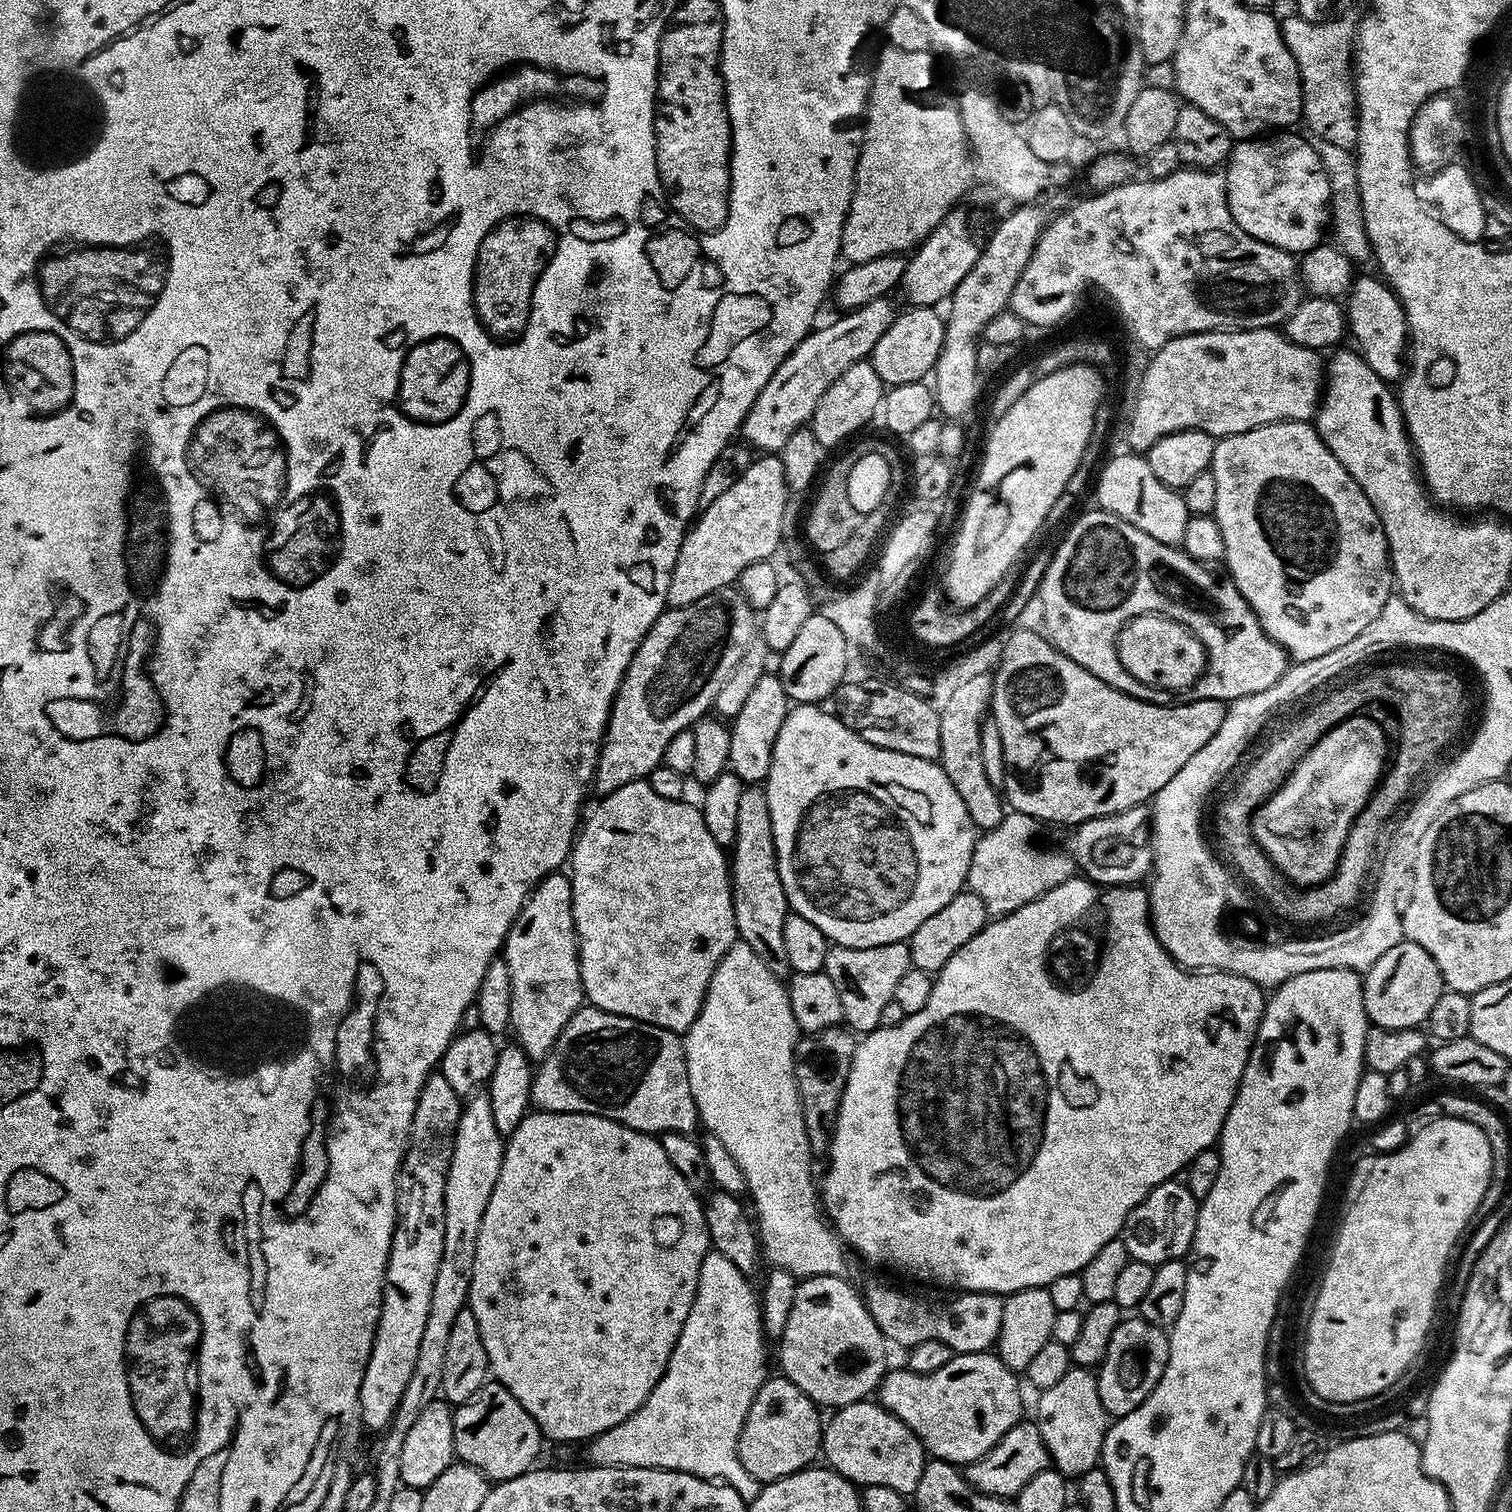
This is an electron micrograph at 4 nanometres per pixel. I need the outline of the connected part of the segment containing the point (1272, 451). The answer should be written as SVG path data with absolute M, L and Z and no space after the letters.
M1284 420L1280 424L1267 424L1254 430L1246 430L1242 434L1221 436L1216 440L1216 449L1212 455L1210 471L1214 474L1214 482L1218 485L1218 498L1214 513L1218 526L1222 530L1224 543L1223 563L1228 564L1227 575L1238 586L1242 598L1254 610L1262 630L1275 644L1283 648L1293 661L1313 660L1330 654L1330 650L1338 650L1338 646L1346 646L1353 638L1358 638L1374 618L1382 614L1382 606L1386 606L1389 596L1394 592L1394 573L1390 567L1388 539L1384 533L1382 522L1370 506L1370 498L1362 494L1362 486L1346 474L1342 462L1330 454L1328 447L1322 442L1315 427L1302 420Z

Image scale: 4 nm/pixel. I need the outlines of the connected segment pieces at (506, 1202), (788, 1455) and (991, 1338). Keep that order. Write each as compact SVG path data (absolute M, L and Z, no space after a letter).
M529 1111L504 1145L502 1170L498 1182L494 1182L494 1194L490 1194L490 1202L486 1202L486 1214L482 1214L482 1226L478 1230L478 1250L474 1250L474 1274L470 1278L466 1305L478 1322L478 1334L482 1334L482 1346L486 1346L491 1379L506 1386L506 1390L522 1402L522 1410L534 1418L545 1441L587 1442L609 1432L618 1426L618 1422L626 1422L630 1414L640 1409L650 1390L654 1390L662 1378L670 1354L682 1334L682 1326L686 1326L686 1314L690 1314L690 1306L696 1297L700 1267L709 1251L701 1197L674 1168L655 1135L585 1112Z
M782 1374L775 1375L769 1375L765 1379L764 1385L758 1390L758 1394L746 1414L746 1422L742 1426L738 1438L738 1458L742 1462L742 1466L746 1466L748 1473L761 1482L781 1480L783 1476L789 1476L800 1471L801 1468L809 1467L815 1461L812 1459L821 1455L821 1409L805 1392L798 1390L798 1386L794 1386L794 1382L790 1382Z
M868 1284L862 1288L864 1304L885 1341L901 1344L901 1349L918 1346L918 1342L942 1342L956 1354L989 1351L1002 1328L1005 1297L994 1292L960 1292L953 1296L953 1300L931 1300L888 1284Z

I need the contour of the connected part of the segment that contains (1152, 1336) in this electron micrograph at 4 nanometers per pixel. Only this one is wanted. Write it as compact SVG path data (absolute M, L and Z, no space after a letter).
M1139 1314L1121 1319L1118 1330L1110 1338L1110 1346L1106 1346L1104 1361L1096 1372L1098 1398L1102 1398L1102 1406L1109 1417L1119 1418L1130 1414L1158 1386L1168 1361L1168 1337L1165 1329L1146 1322Z

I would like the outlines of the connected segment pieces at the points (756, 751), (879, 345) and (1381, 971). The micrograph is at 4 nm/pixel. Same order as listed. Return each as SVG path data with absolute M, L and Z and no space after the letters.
M766 674L758 678L758 683L747 695L742 710L731 717L728 768L745 786L760 786L767 781L774 742L778 738L778 730L782 730L782 722L786 722L789 707L790 701L779 675Z
M908 306L897 315L896 321L878 338L872 351L870 362L878 374L878 378L885 386L904 383L918 383L925 379L935 369L938 354L942 350L944 341L945 317L940 316L935 307L921 308Z
M1402 939L1400 944L1386 950L1363 973L1364 1009L1369 1021L1377 1028L1420 1028L1427 1021L1434 1002L1446 991L1444 979L1430 954L1414 942Z

